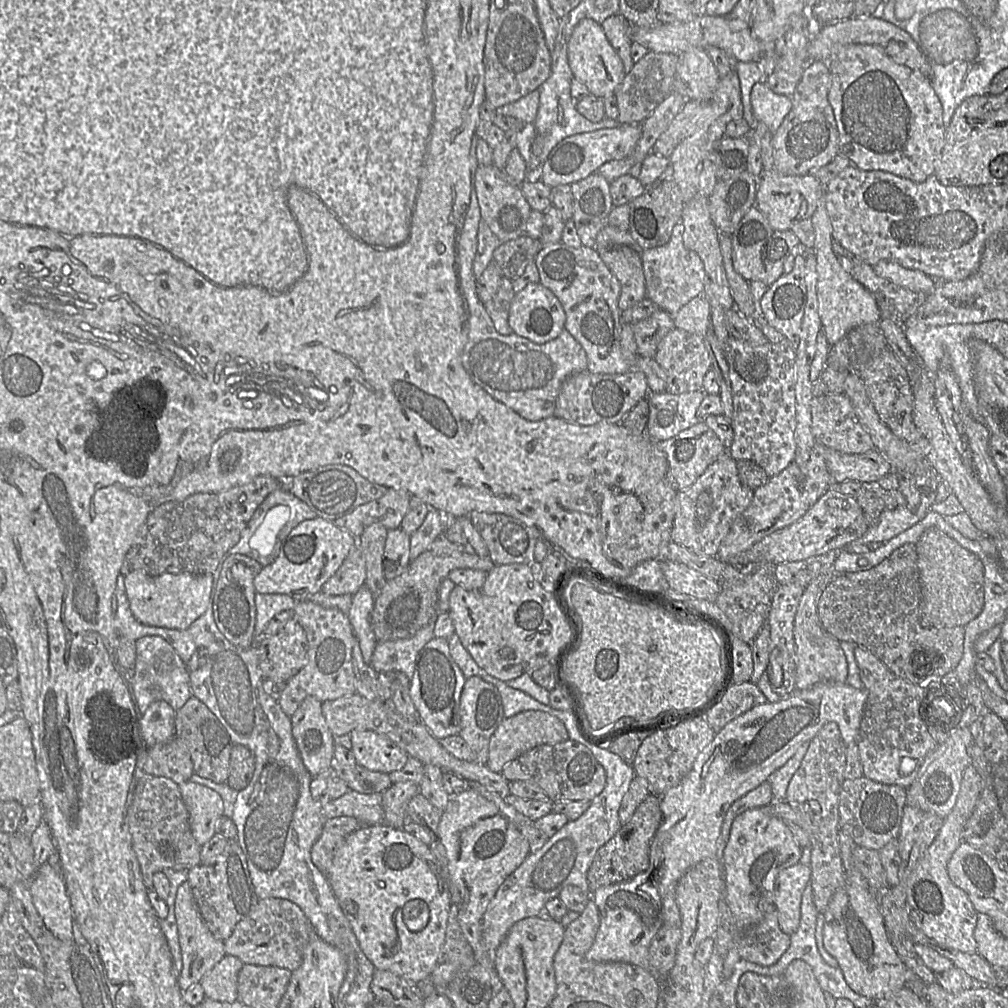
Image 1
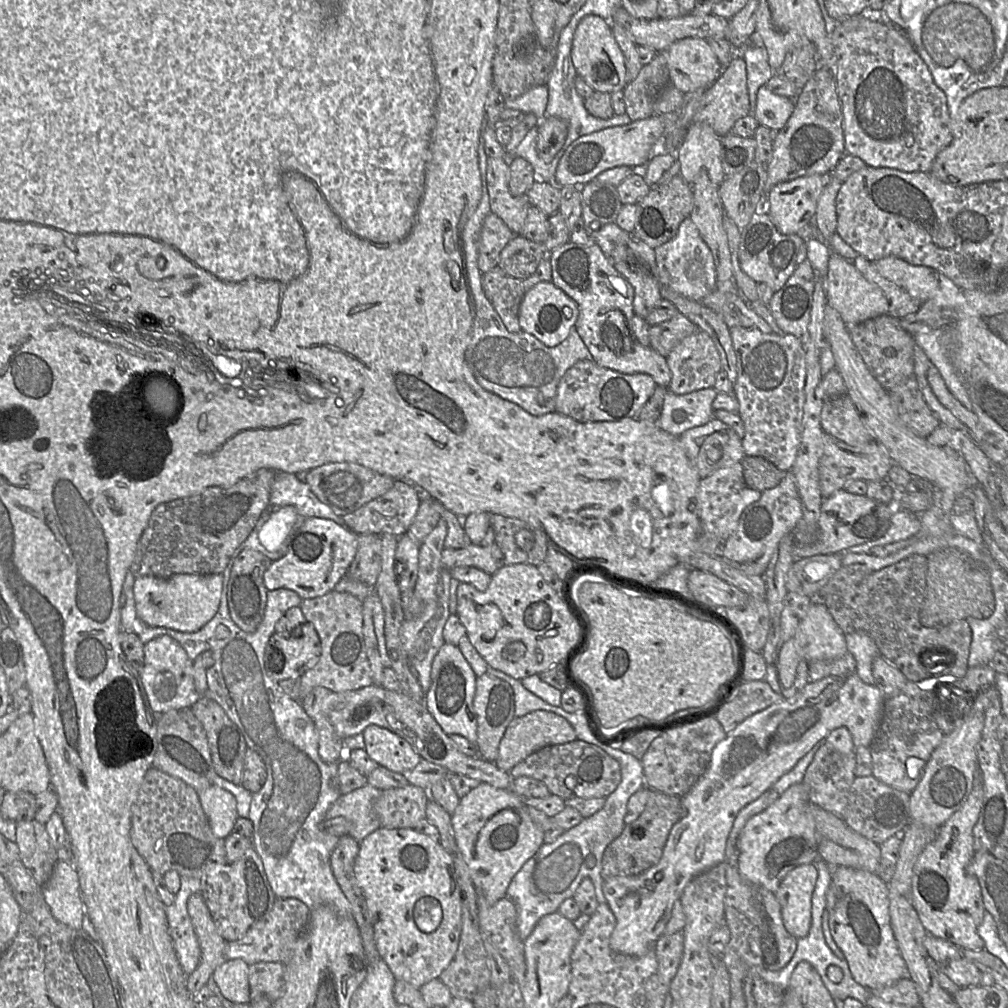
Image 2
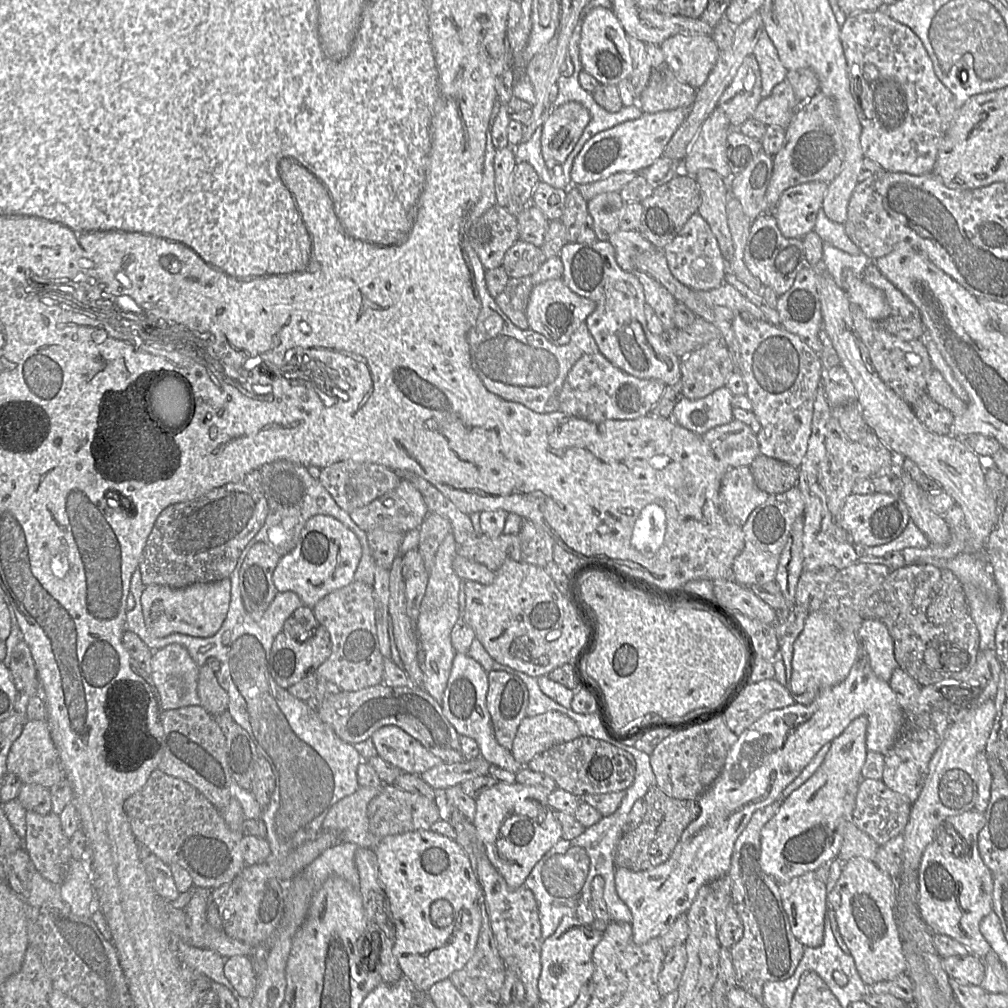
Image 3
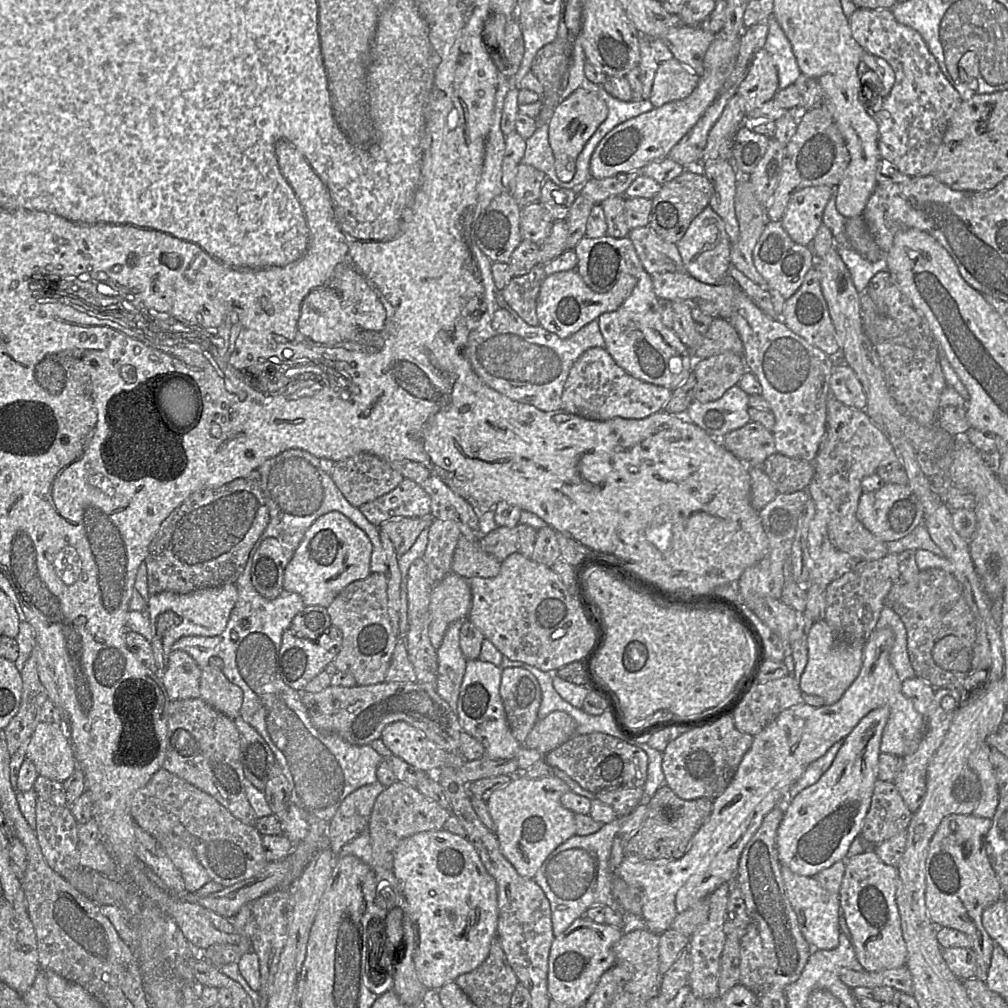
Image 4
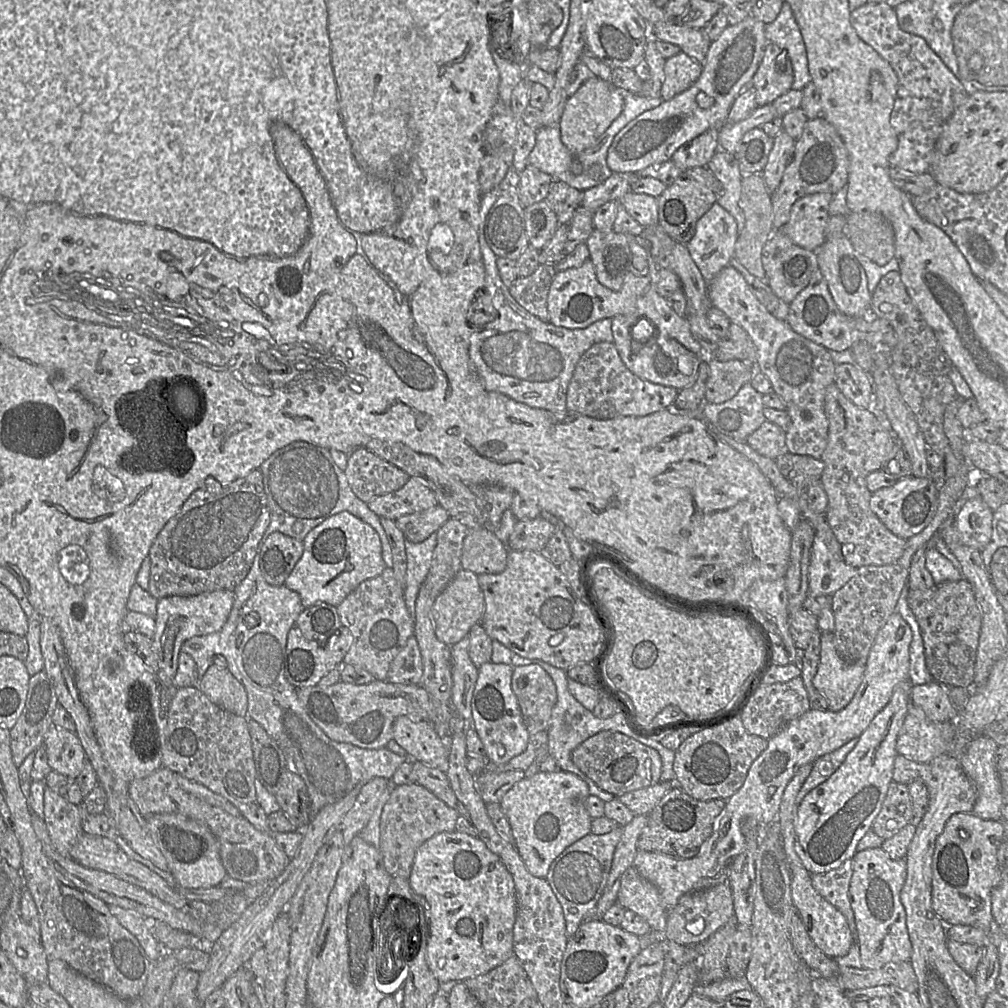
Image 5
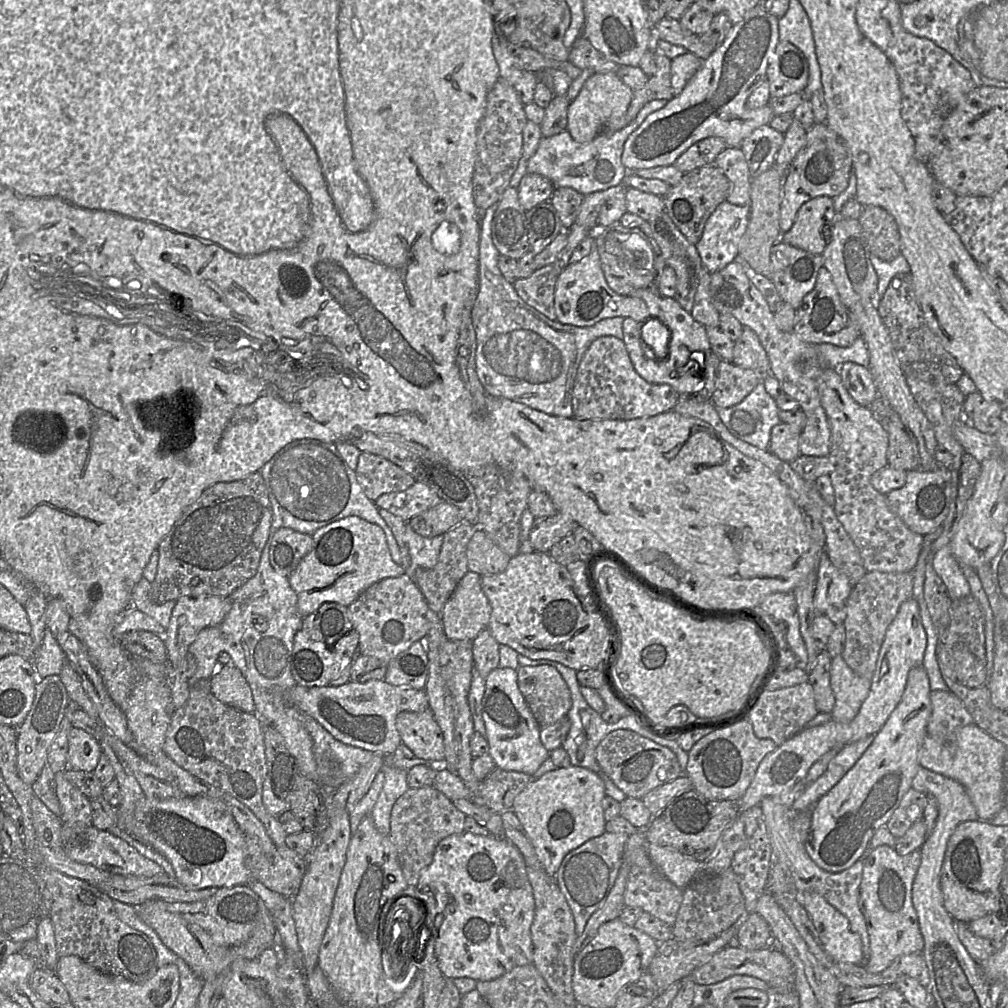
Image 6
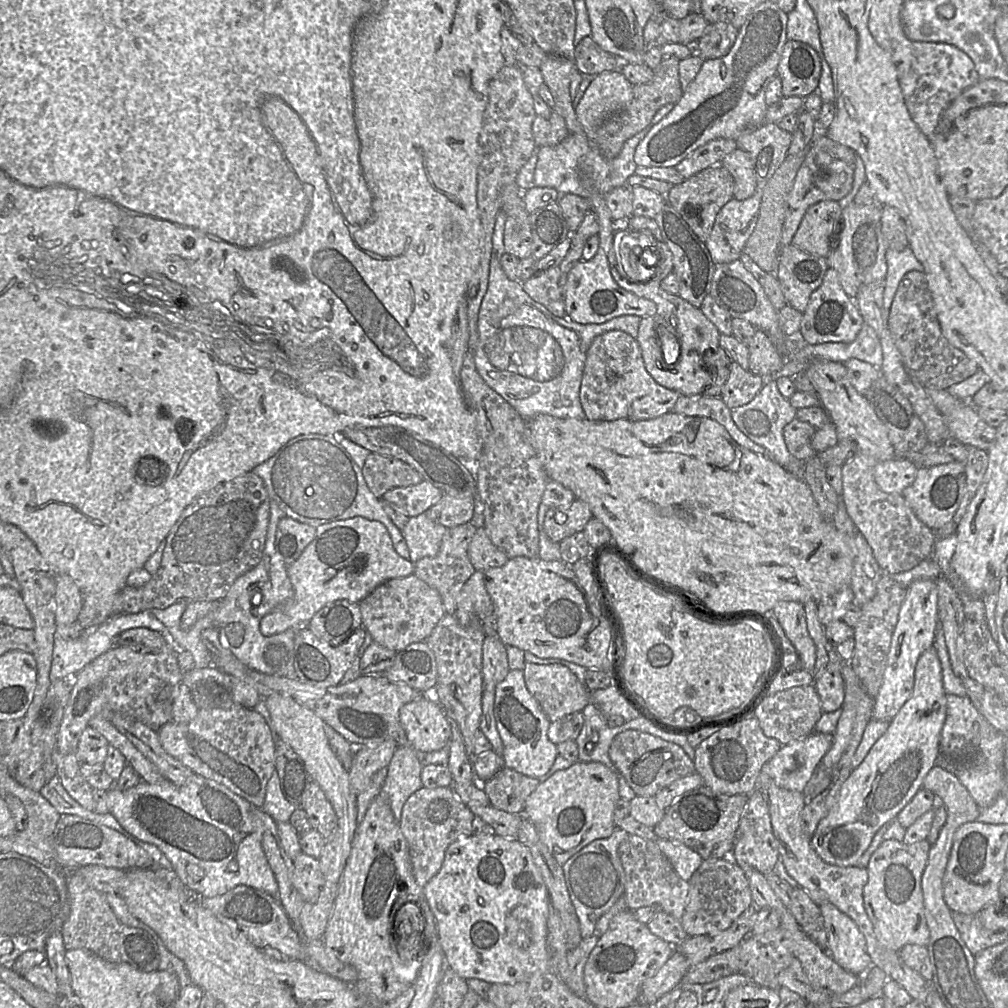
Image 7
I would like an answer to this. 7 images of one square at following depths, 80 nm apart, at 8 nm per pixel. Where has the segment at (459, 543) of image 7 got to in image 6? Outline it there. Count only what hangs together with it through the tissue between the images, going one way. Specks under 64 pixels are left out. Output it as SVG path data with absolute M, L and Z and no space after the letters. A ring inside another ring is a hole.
M462 522L448 530L443 535L443 543L439 553L438 561L430 569L418 569L414 574L414 581L422 591L426 601L437 614L441 614L445 603L453 594L460 580L468 572L466 549L476 527L469 522Z

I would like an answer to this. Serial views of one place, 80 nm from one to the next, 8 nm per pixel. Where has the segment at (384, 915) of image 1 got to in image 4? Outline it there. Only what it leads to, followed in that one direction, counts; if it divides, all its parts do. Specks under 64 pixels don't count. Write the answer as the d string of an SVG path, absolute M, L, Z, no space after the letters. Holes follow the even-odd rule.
M444 830L418 833L404 839L399 844L395 851L392 872L401 886L406 901L406 910L403 910L404 915L402 923L404 938L401 944L405 941L409 942L409 938L414 938L415 941L417 941L413 953L413 961L416 974L421 983L427 989L438 990L450 982L455 982L460 975L471 972L480 966L489 954L492 941L497 937L498 892L494 878L486 871L474 845L466 837L458 836Z

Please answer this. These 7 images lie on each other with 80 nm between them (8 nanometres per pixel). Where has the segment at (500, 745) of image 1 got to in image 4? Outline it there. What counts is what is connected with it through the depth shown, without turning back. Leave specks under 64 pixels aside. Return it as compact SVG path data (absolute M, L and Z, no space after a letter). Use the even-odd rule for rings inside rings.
M551 712L535 723L521 746L546 755L574 737L576 727L576 721L566 712Z

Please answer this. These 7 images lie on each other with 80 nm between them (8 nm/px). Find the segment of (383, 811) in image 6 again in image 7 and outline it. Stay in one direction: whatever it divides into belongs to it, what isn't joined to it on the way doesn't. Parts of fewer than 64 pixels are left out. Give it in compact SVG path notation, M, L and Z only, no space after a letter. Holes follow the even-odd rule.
M401 746L395 751L389 765L381 793L387 797L392 812L399 820L406 800L423 788L421 771L423 765L420 754L411 746Z

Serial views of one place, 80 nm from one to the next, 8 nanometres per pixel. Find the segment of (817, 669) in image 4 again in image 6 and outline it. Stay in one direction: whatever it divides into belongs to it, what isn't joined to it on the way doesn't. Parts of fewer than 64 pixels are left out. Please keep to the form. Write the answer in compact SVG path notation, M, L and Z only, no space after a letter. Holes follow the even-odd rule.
M840 654L832 657L830 684L835 695L833 720L850 722L867 698L871 681L855 673Z

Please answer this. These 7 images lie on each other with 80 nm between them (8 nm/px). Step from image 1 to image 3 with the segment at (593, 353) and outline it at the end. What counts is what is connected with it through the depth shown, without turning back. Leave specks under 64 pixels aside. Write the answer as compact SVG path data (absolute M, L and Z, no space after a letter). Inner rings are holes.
M599 239L589 244L568 242L558 256L563 264L561 278L566 285L579 296L596 304L585 324L599 352L614 366L634 377L656 379L666 385L680 382L681 357L672 351L663 326L663 335L648 332L646 307L649 305L643 286L632 272L619 266L612 244Z

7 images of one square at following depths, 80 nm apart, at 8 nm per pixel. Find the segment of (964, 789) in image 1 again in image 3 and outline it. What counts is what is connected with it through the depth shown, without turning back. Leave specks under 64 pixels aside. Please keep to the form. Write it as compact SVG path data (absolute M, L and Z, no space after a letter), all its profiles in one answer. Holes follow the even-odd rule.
M975 808L949 816L926 847L918 872L917 907L922 920L935 934L949 936L981 961L991 950L980 932L980 923L992 911L994 874L985 865L978 847L984 814Z

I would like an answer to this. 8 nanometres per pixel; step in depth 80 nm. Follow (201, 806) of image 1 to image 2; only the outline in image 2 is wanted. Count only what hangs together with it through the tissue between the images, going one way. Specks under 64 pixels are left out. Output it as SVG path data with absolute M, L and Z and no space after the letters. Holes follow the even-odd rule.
M217 786L197 793L213 834L221 839L231 835L234 823L239 817L235 797Z

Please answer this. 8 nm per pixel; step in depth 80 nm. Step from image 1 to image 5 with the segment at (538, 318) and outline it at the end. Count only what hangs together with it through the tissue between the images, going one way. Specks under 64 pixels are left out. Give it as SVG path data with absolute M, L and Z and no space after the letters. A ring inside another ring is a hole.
M588 258L581 266L557 272L555 275L547 298L548 322L567 329L582 329L605 318L634 314L637 300L646 291L650 282L648 275L626 273L621 289L612 291L597 280L595 267Z

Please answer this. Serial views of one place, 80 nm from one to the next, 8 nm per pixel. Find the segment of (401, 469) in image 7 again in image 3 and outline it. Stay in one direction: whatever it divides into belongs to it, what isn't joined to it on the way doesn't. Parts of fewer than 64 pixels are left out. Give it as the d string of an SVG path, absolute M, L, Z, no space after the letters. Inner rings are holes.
M341 461L319 469L318 479L336 504L347 513L393 490L401 481L397 472L375 463Z

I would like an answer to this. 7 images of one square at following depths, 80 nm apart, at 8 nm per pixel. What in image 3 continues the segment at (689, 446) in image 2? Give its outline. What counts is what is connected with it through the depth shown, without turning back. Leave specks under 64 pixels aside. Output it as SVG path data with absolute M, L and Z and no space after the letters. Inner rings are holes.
M737 420L716 426L701 436L728 468L749 466L760 454L756 433Z

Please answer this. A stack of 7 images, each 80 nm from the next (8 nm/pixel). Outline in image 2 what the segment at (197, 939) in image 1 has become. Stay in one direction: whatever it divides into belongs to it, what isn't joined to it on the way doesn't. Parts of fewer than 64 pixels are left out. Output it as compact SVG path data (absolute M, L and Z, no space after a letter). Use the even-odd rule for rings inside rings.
M194 893L189 897L187 911L201 950L198 966L187 975L187 989L190 993L196 993L208 983L214 970L226 958L224 954L226 941L218 933L200 893Z

